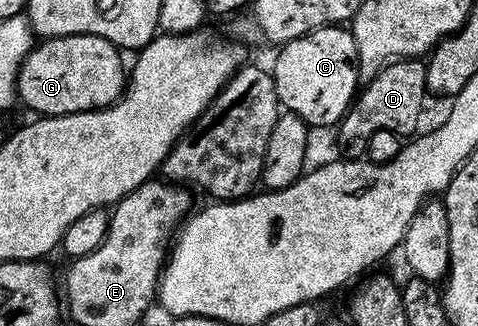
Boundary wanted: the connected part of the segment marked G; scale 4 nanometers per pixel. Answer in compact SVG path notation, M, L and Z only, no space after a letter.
M68 34L65 38L49 38L41 41L20 63L16 72L16 93L19 101L37 115L77 114L83 110L98 110L113 105L126 89L126 66L116 59L118 47L110 40L93 34Z

